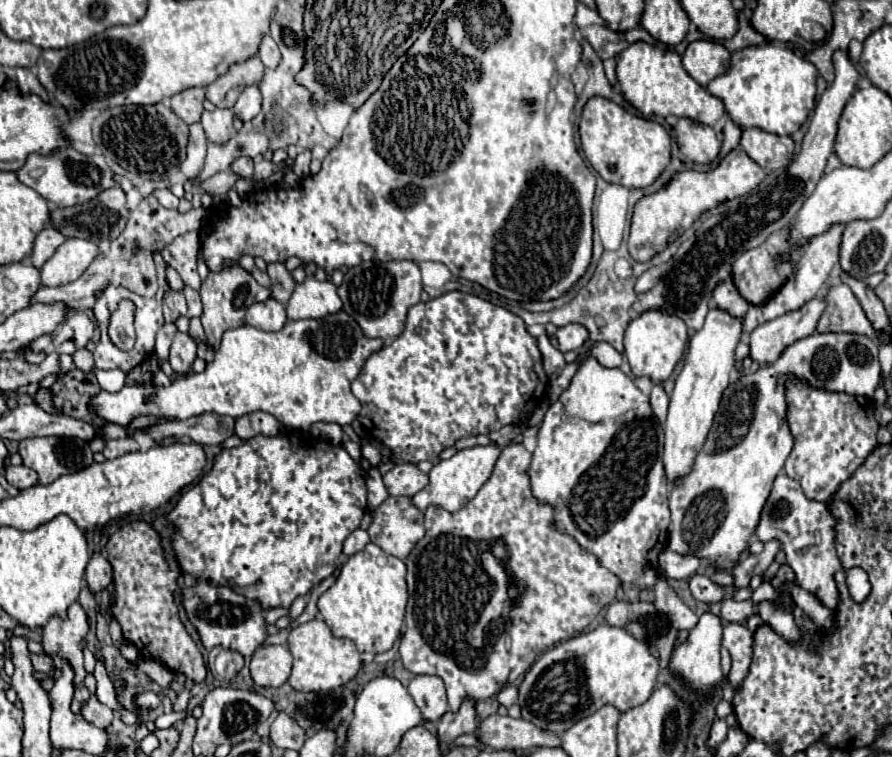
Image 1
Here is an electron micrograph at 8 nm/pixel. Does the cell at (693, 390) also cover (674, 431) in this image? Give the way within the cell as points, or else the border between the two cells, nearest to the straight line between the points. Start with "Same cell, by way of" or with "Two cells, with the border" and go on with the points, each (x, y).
Same cell, by way of (689, 411)

